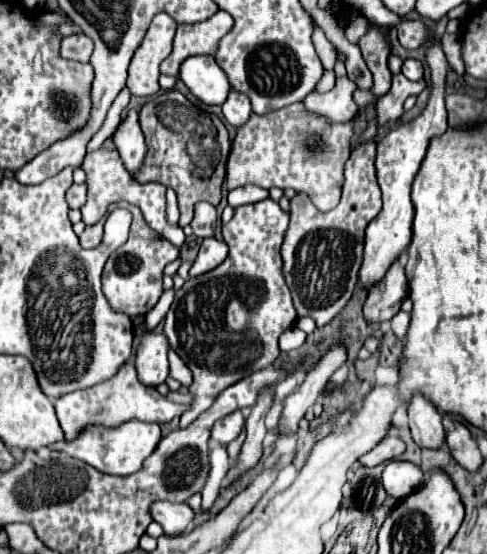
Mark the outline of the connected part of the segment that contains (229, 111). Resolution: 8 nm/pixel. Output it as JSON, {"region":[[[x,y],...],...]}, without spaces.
{"region":[[[230,91],[228,101],[224,101],[224,105],[222,105],[222,113],[224,113],[224,117],[230,125],[240,127],[242,123],[248,121],[248,117],[252,113],[252,107],[250,107],[250,101],[244,93]]]}

